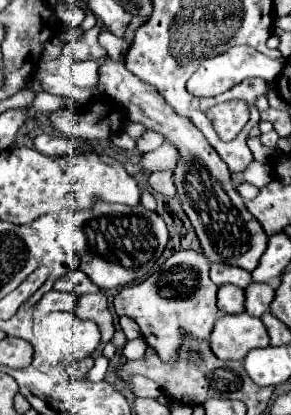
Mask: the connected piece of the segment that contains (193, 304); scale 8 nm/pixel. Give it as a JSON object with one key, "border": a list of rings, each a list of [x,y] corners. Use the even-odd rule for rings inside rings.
{"border":[[[179,250],[175,252],[159,272],[151,274],[141,284],[125,286],[115,296],[115,312],[119,316],[133,318],[145,342],[155,348],[157,356],[163,362],[175,362],[179,358],[179,348],[183,342],[181,328],[187,336],[193,336],[197,340],[207,340],[213,324],[219,316],[219,310],[215,306],[217,302],[217,286],[209,278],[209,262],[201,252],[195,250]]]}

